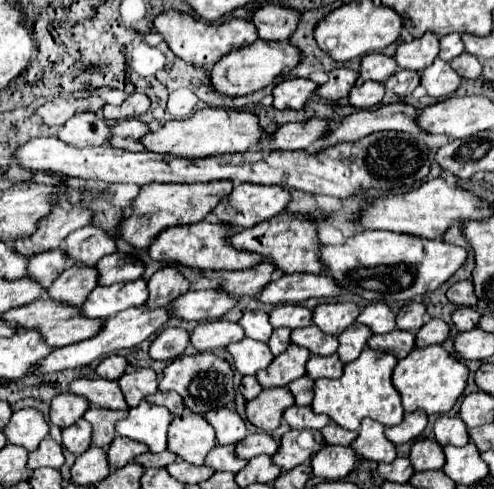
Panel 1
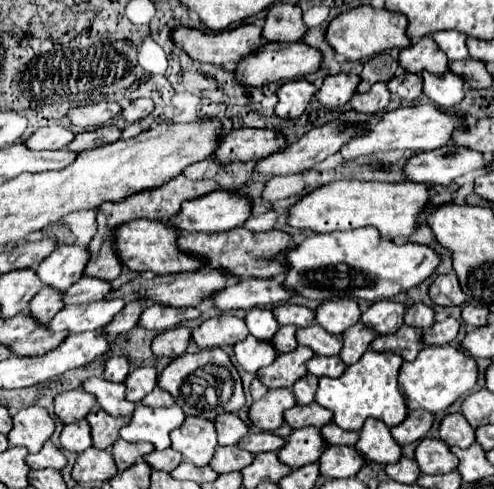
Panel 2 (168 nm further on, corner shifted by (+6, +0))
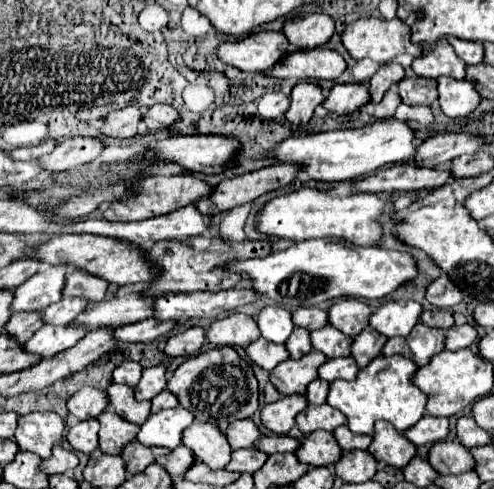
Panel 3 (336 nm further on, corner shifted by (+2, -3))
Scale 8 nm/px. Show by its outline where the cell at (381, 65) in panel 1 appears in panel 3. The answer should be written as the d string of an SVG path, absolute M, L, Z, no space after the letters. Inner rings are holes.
M388 62L378 68L378 72L370 80L370 94L372 104L378 104L386 90L394 88L404 78L404 68L398 62Z

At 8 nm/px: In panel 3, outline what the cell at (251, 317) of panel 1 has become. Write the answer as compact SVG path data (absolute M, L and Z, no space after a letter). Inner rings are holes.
M266 306L258 316L258 328L266 340L282 344L294 330L292 314L280 306Z

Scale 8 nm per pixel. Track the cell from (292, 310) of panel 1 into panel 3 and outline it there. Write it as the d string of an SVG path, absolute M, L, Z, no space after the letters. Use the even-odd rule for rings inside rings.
M310 306L310 308L298 308L294 314L292 314L292 320L294 320L294 326L302 326L302 328L308 328L308 326L314 326L310 330L316 330L320 326L326 326L328 324L328 312L326 310L320 310L316 306Z

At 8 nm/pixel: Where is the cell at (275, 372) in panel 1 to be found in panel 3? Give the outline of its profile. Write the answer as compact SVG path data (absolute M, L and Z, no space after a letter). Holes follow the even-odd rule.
M318 350L308 352L300 360L288 358L278 364L272 374L270 382L276 386L280 394L304 394L306 386L318 378L318 368L326 362L326 356Z

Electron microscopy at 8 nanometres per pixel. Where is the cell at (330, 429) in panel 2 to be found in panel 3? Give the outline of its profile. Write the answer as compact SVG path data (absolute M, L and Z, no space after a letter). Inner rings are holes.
M340 426L334 430L334 436L340 444L342 450L368 450L368 444L372 442L372 436L360 436L360 434L352 434L346 426Z

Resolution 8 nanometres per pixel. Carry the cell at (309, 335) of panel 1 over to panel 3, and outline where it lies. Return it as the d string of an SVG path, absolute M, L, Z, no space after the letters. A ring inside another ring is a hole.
M330 324L312 332L312 348L326 354L326 358L338 358L338 356L350 356L350 344L352 340L332 328Z

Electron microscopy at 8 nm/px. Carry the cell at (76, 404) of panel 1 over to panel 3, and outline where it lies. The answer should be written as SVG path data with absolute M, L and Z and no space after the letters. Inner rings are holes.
M84 386L82 390L78 390L70 400L68 400L68 410L70 414L74 414L78 420L88 420L88 418L96 418L98 414L102 414L108 408L108 396L104 390L100 388L92 388L92 386Z

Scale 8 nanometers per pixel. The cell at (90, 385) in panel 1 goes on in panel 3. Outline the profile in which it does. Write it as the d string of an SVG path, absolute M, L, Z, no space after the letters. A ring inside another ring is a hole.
M110 384L108 386L108 398L114 406L116 414L120 414L124 420L142 426L144 420L150 416L150 402L138 402L134 398L134 390L126 384Z

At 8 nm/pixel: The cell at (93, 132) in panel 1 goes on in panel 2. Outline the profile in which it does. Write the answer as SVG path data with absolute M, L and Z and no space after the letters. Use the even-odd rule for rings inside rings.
M50 125L38 129L34 135L26 139L30 149L64 149L74 139L74 131L62 125Z

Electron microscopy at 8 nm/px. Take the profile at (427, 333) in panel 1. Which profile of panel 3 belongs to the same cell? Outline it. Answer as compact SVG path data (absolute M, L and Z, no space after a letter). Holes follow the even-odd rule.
M464 324L464 326L452 326L446 332L446 348L448 350L462 350L472 346L478 340L478 332L474 326Z

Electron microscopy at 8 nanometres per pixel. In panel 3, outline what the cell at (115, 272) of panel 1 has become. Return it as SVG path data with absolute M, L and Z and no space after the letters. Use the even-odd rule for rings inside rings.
M62 298L60 302L48 306L42 312L42 322L52 324L52 326L64 326L70 324L86 306L88 302L82 298Z

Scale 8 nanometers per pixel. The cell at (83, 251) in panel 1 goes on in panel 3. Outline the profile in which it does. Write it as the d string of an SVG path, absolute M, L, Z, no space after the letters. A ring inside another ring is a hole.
M44 266L14 290L12 312L42 312L56 300L64 288L68 266Z

